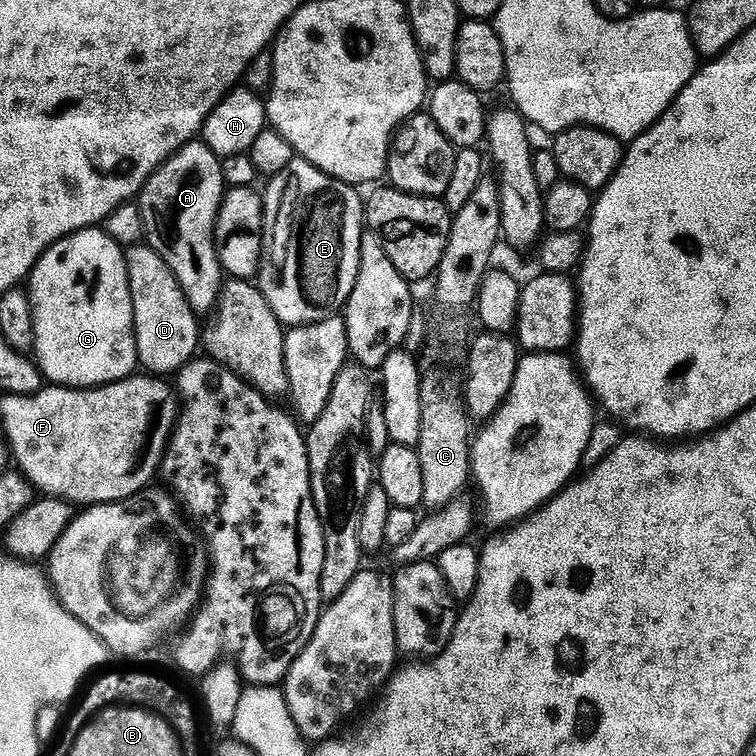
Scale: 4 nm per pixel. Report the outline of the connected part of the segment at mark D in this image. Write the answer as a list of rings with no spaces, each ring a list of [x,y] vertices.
[[[141,242],[127,249],[124,261],[128,267],[128,285],[132,295],[139,367],[145,373],[160,378],[179,374],[187,364],[192,363],[197,355],[196,347],[202,344],[200,324],[196,321],[199,320],[198,314],[190,302],[186,302],[186,294],[182,294],[178,278],[174,278],[174,270],[170,270],[170,266],[162,262],[162,254],[149,248],[147,243]]]

